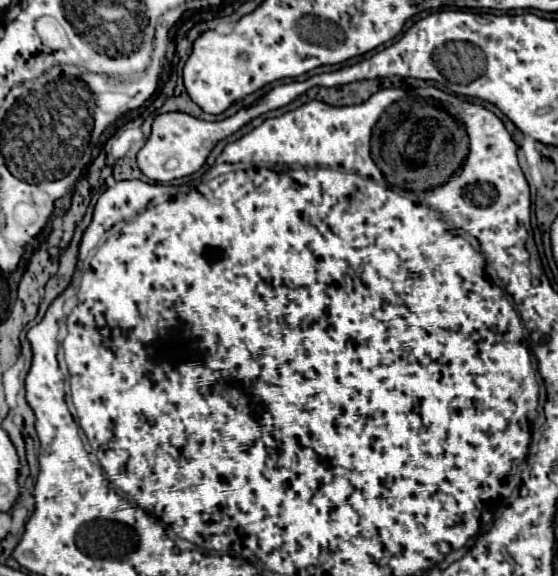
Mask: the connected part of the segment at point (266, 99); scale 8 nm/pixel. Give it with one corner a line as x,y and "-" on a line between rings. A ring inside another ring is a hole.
307,81
285,83
285,85
269,91
267,95
263,95
261,101
257,101
253,107
241,109
233,117
227,117
227,119
215,121
215,123
195,119
195,117
191,117
187,113
179,113
179,111
177,113
163,113
163,115
155,117
155,121
151,125
151,135
149,135
147,143
143,145
143,149
137,153
137,165
151,181
157,181
157,183
167,183
167,181
191,175
203,167
203,163
205,163
207,155
211,153
211,149
215,147
215,143
219,143
221,139
227,139
229,135
239,131
243,125
247,125
251,119
259,117
261,113
267,113
271,109
279,109
281,105
293,101
305,89
307,89

